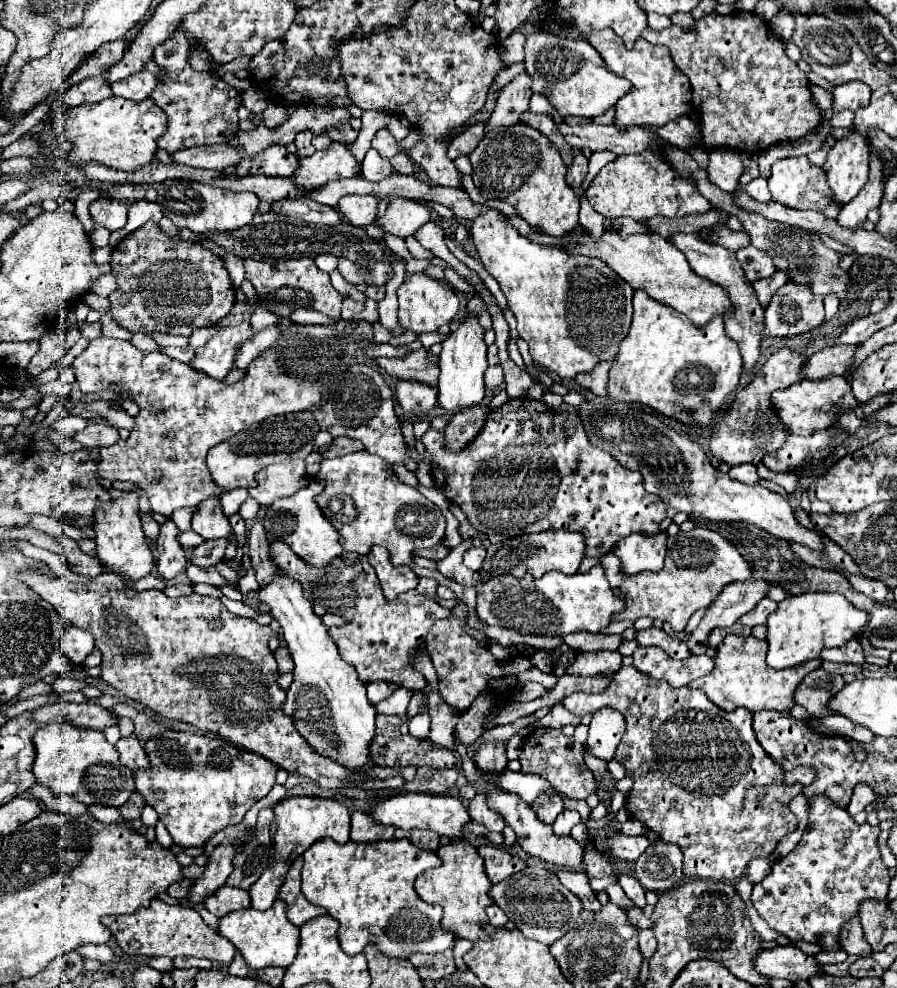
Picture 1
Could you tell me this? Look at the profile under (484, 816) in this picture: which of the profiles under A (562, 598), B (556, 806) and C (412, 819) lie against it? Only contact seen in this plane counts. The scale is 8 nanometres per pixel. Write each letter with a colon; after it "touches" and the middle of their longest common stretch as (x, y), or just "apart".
A: apart
B: apart
C: touches (467, 811)

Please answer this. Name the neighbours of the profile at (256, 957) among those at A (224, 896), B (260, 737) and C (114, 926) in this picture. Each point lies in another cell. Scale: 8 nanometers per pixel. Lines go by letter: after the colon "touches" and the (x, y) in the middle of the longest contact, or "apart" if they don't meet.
A: touches (235, 910)
B: apart
C: touches (228, 940)

